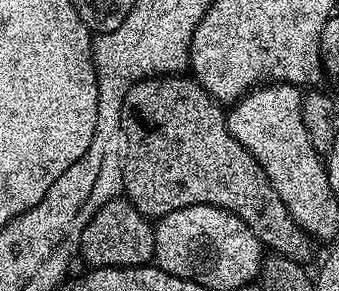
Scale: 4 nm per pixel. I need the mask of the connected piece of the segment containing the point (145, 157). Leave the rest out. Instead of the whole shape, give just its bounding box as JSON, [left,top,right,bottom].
[120,74,313,262]

